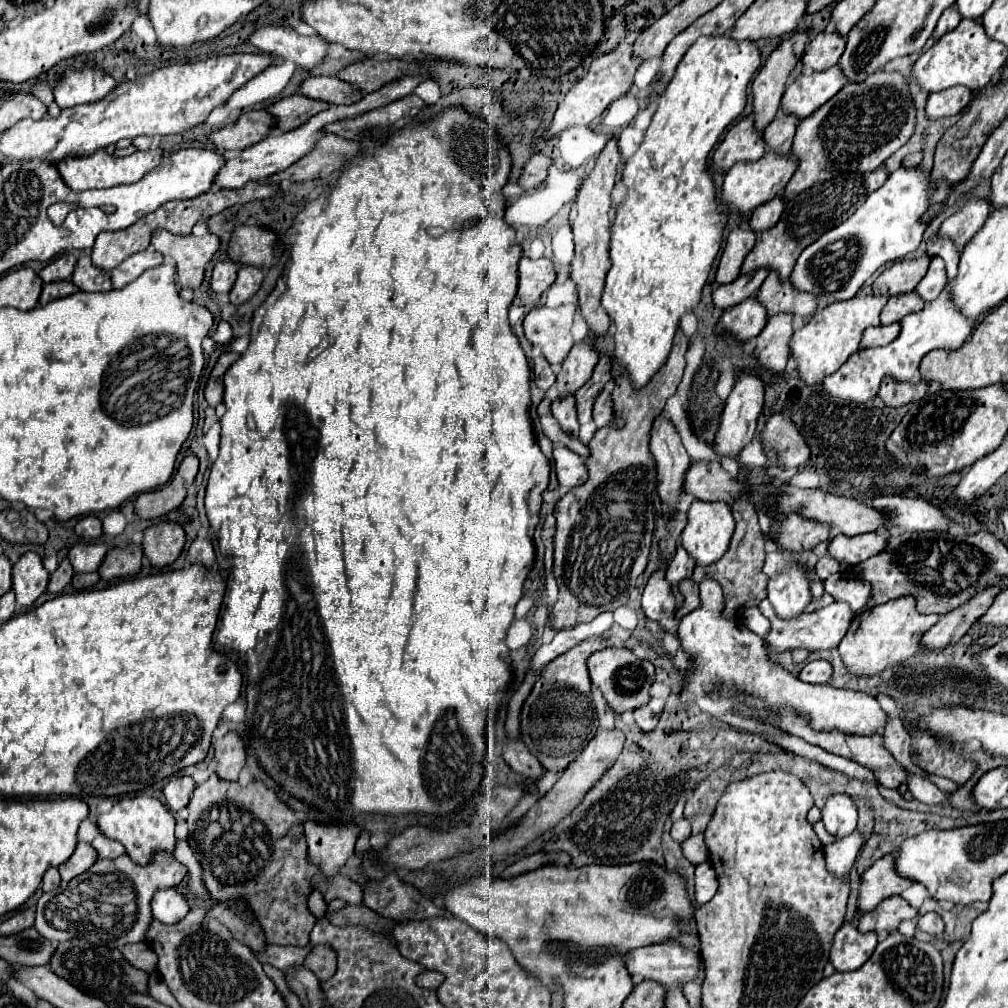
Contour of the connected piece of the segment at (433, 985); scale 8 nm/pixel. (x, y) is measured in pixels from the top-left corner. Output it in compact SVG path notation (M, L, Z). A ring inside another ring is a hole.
M425 970L417 977L417 985L421 988L436 990L445 980L445 976L435 970Z

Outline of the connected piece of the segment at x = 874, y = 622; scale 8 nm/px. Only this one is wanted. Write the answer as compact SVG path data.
M903 596L897 600L885 602L883 606L875 606L871 610L857 614L853 618L845 638L837 646L837 650L841 654L843 664L847 666L847 670L851 674L869 678L869 674L879 674L887 666L895 666L895 664L911 658L919 648L919 640L921 640L923 632L927 632L935 622L937 622L937 614L921 616L915 610L913 596Z

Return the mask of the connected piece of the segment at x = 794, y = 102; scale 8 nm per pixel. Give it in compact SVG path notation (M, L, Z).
M833 66L825 72L803 72L785 90L781 100L781 112L795 114L797 120L803 120L811 112L821 108L827 100L831 100L843 84L845 76L839 66Z

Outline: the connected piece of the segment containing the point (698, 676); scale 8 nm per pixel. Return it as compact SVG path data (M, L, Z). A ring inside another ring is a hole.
M705 578L701 582L701 608L693 610L679 622L677 638L681 644L681 652L687 654L691 660L685 674L683 674L683 690L681 690L681 704L697 698L717 698L729 700L731 704L741 698L741 712L751 716L751 706L745 704L745 698L757 698L767 708L767 718L773 718L777 708L791 708L797 714L807 716L807 722L813 730L839 730L849 736L871 736L885 730L889 716L881 710L881 704L875 696L857 692L857 690L843 690L833 688L829 684L805 684L791 672L787 672L781 664L769 658L765 642L747 630L741 622L733 622L721 616L723 610L723 592L715 580ZM737 646L749 646L749 658L743 660L737 654ZM703 684L711 688L705 690Z

